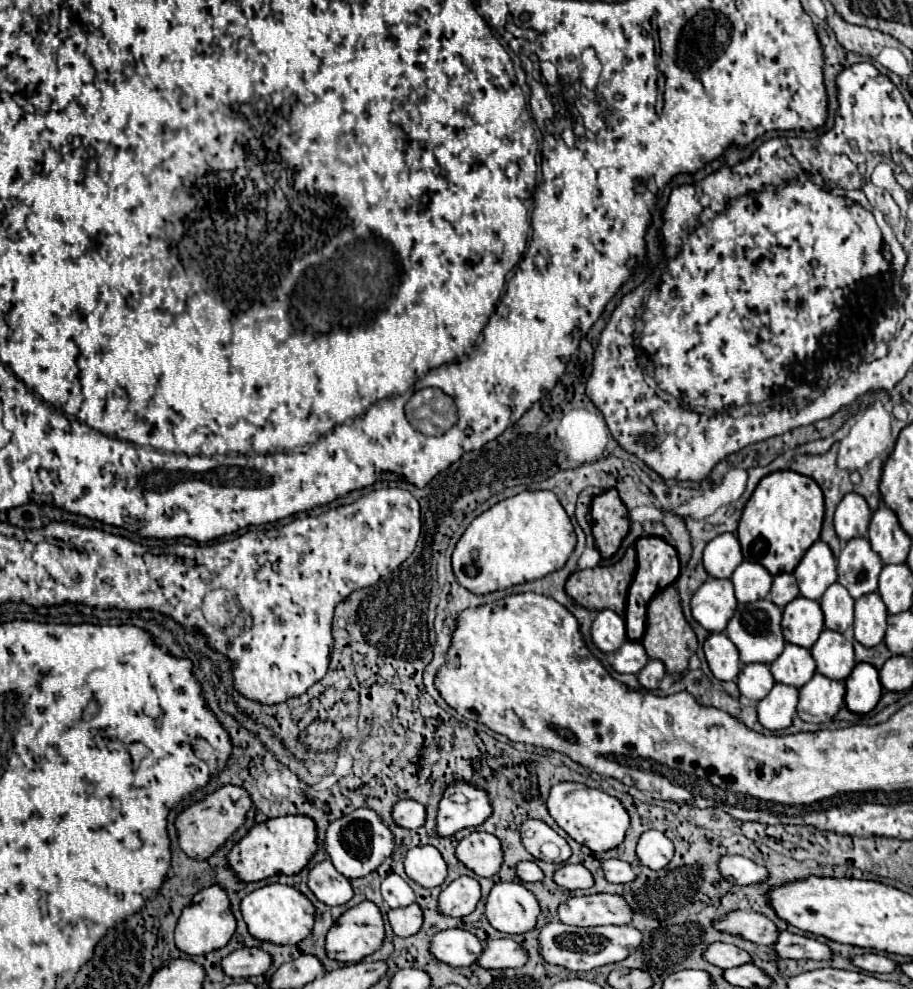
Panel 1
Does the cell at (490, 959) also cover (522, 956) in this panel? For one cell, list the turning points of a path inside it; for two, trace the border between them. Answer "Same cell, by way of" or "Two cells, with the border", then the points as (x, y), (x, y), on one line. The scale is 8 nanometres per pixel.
Same cell, by way of (491, 961)

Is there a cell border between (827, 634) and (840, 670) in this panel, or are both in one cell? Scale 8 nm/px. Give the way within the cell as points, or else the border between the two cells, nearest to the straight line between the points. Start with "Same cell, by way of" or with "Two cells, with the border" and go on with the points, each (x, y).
Same cell, by way of (824, 655)

